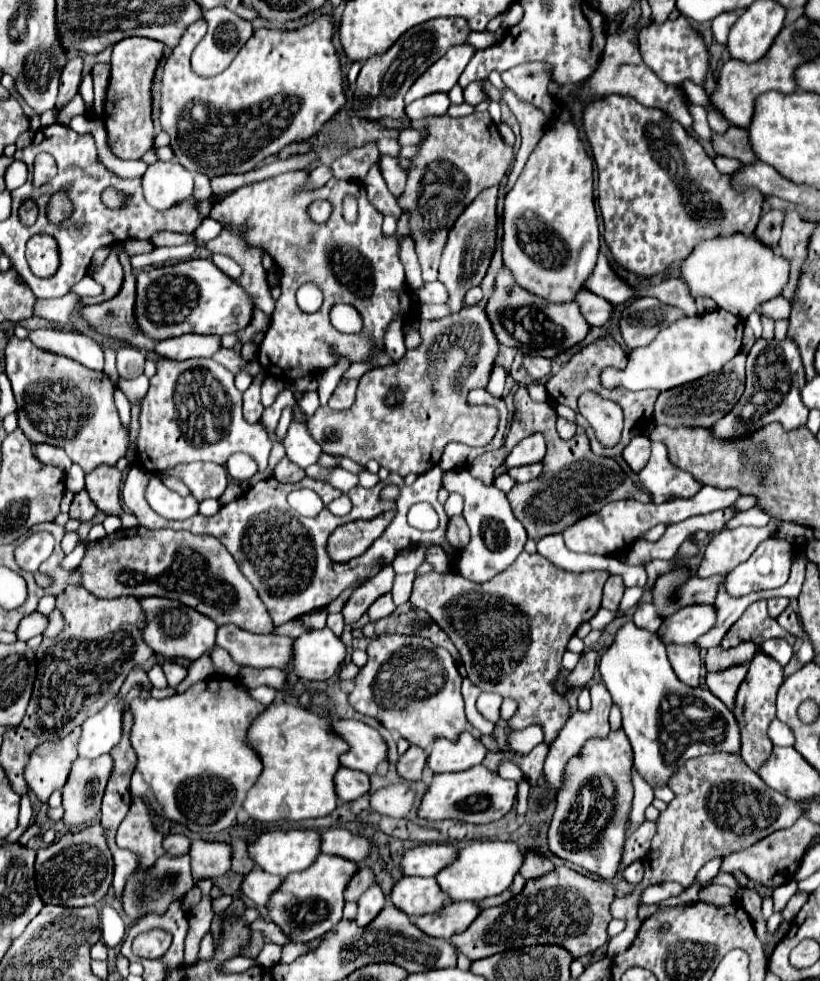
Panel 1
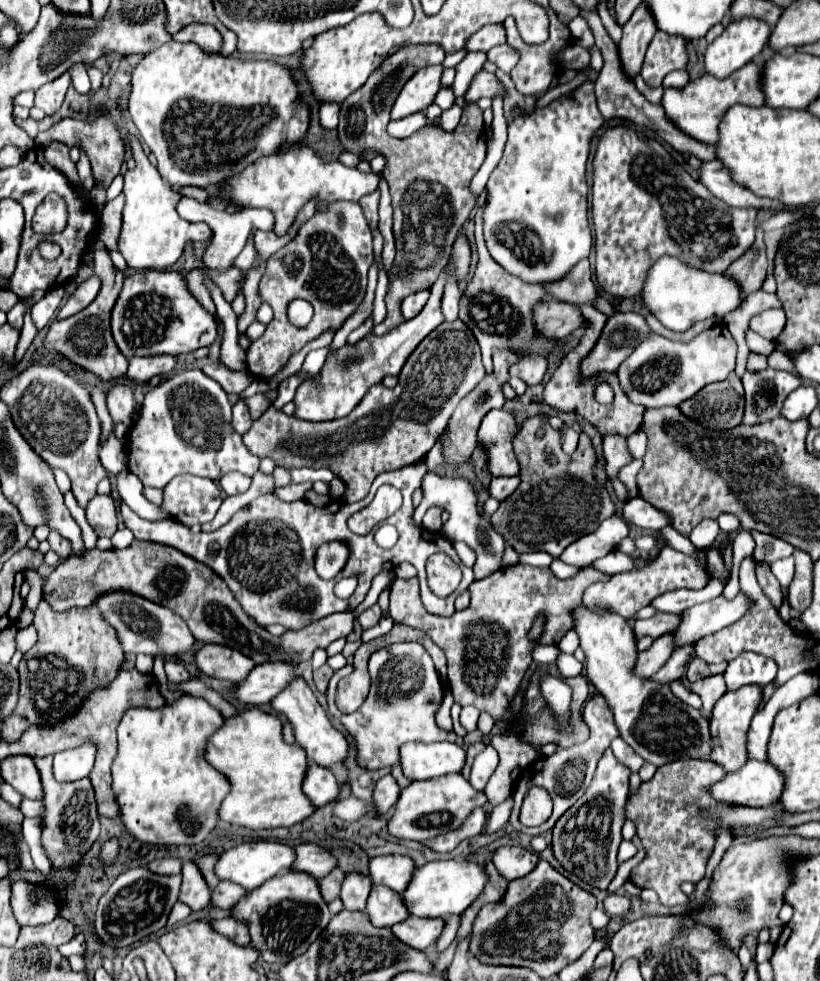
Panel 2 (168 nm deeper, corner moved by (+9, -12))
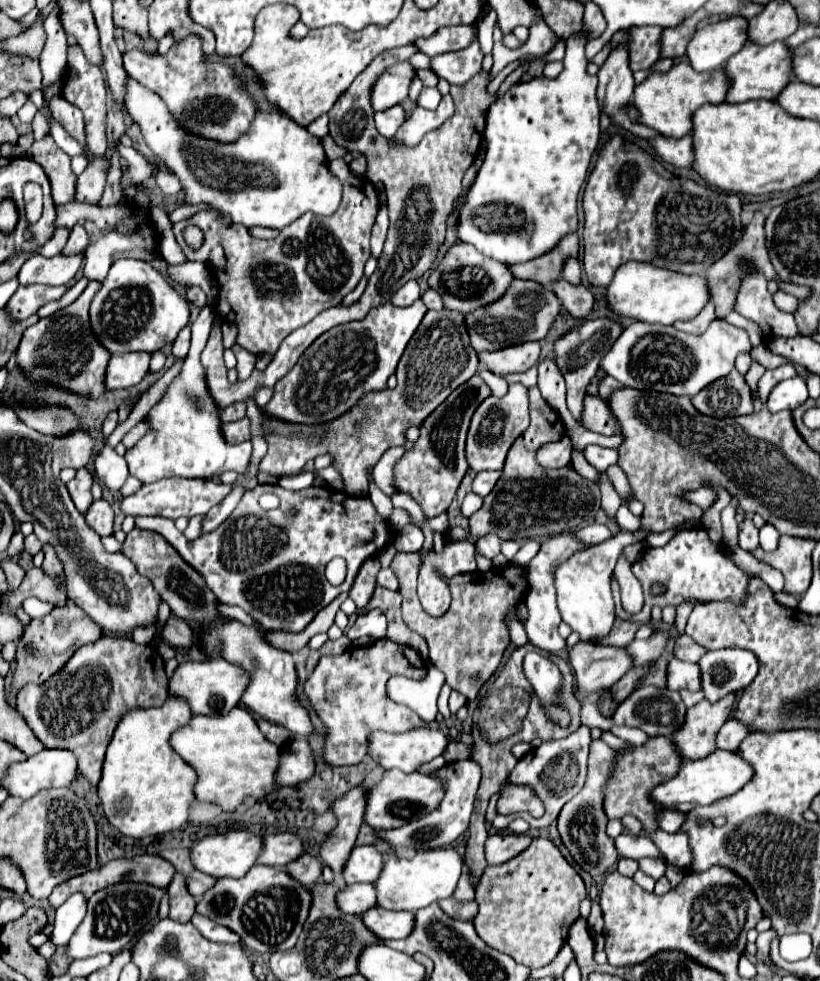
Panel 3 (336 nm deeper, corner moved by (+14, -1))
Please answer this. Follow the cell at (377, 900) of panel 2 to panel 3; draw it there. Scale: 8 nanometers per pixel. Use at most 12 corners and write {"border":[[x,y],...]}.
{"border":[[371,883],[347,885],[337,893],[343,913],[361,915],[377,905]]}

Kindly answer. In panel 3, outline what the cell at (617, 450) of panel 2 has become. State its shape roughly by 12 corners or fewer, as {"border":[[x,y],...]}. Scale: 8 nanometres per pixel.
{"border":[[585,395],[581,425],[619,435],[619,425],[599,395]]}

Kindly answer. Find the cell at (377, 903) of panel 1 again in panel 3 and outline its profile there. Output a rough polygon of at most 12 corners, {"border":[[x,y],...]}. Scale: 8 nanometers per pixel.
{"border":[[365,789],[331,803],[337,827],[319,845],[319,859],[341,875],[363,823]]}

